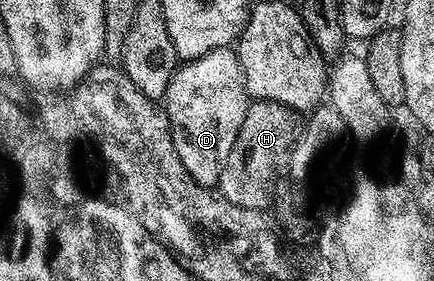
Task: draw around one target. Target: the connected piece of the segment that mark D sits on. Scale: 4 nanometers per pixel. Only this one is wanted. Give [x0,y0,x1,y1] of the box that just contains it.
[165,49,249,187]

